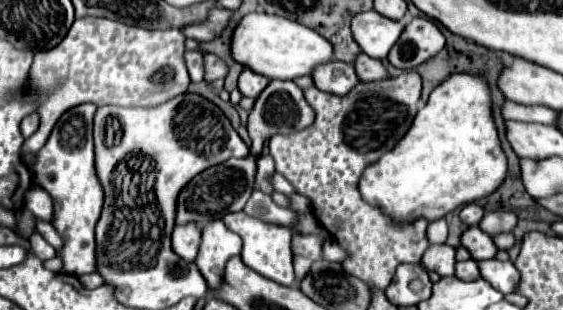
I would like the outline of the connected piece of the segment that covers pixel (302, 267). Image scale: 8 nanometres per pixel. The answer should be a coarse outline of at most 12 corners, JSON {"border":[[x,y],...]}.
{"border":[[302,256],[294,258],[296,284],[310,270],[310,260]]}

